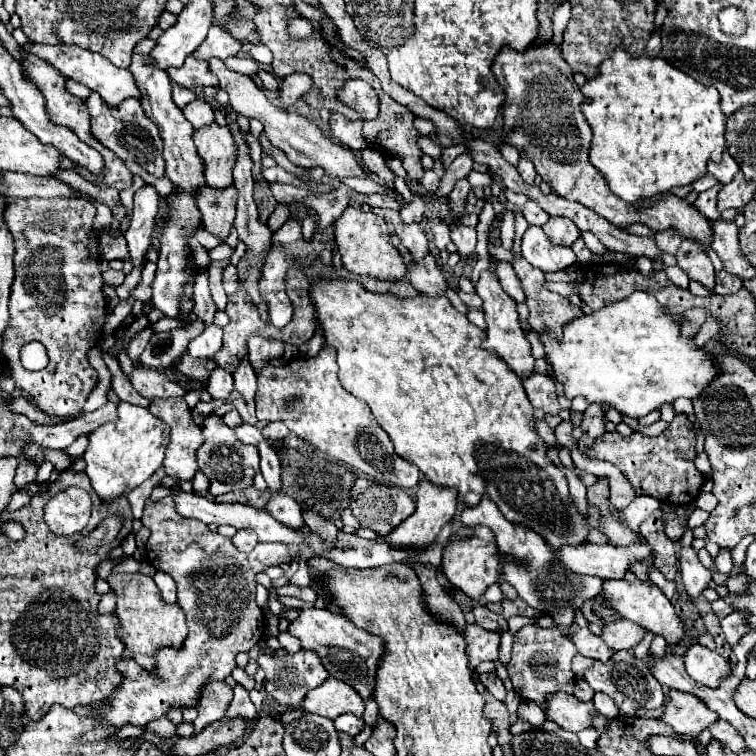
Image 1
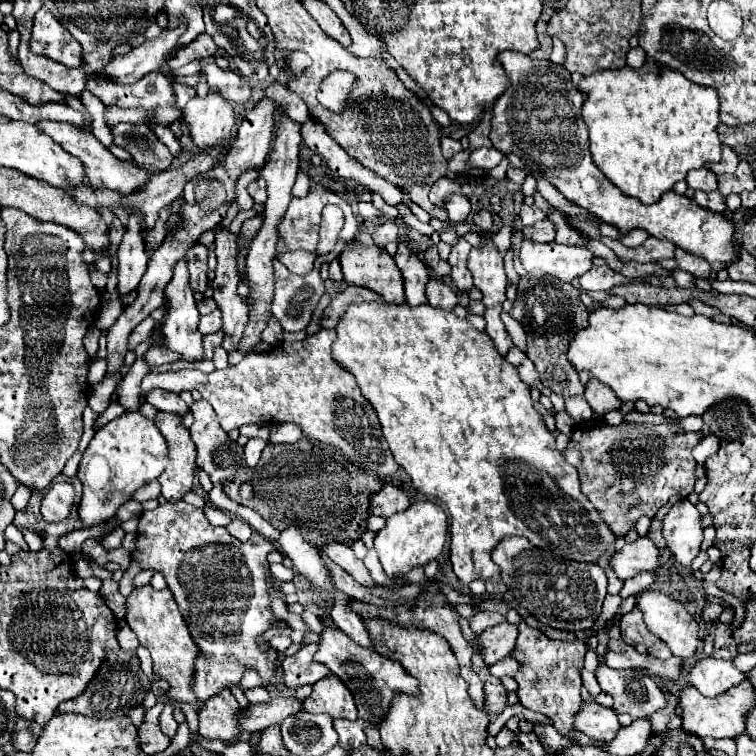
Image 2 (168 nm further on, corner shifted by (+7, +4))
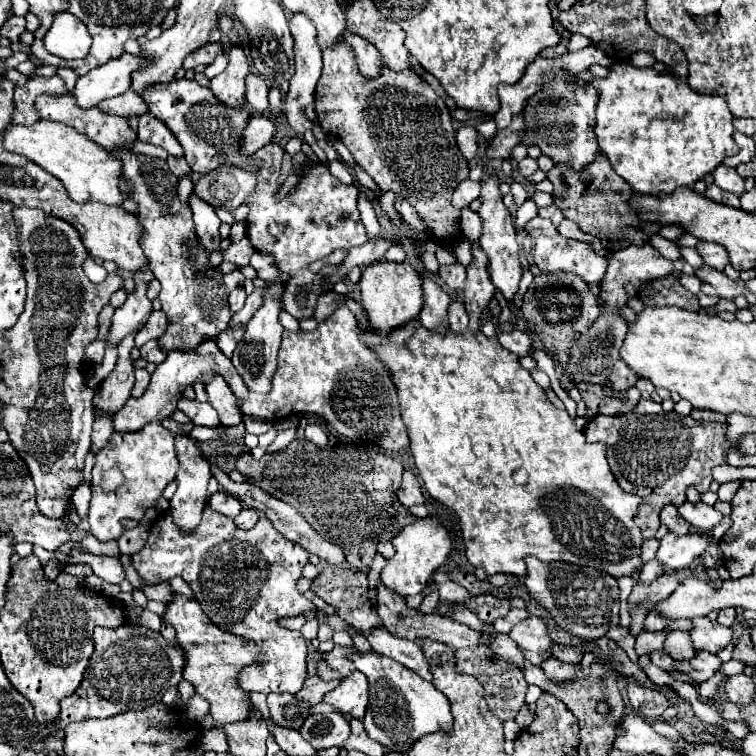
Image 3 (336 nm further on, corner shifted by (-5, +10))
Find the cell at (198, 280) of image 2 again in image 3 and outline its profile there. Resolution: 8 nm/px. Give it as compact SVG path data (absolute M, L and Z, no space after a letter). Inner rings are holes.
M196 193L190 195L188 203L194 211L194 225L196 225L200 245L206 247L208 251L220 249L220 235L218 235L220 219L218 219L214 207L208 205L206 201L202 201L200 197L196 197Z

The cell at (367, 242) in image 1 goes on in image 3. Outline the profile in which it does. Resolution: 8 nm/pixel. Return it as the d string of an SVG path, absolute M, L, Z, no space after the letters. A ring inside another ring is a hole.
M378 261L374 265L368 265L364 269L358 285L362 291L362 307L370 319L370 325L382 337L388 337L396 327L406 325L408 321L416 319L420 315L422 305L424 305L422 279L408 263Z

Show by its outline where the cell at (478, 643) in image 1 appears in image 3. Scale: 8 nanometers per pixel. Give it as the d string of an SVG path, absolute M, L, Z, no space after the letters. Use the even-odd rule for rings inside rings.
M530 615L526 621L518 623L512 629L510 637L520 645L520 649L524 651L524 657L534 665L540 665L542 661L552 657L554 641L550 639L546 623L540 617Z

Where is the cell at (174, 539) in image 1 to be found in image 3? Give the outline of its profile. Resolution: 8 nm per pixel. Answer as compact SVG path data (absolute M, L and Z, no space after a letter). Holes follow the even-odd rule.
M210 507L204 509L202 523L196 533L180 533L170 517L170 513L162 515L150 531L150 537L142 551L134 555L134 569L140 573L146 585L158 585L170 581L172 577L182 577L192 591L196 593L196 601L202 605L204 613L224 631L234 635L250 637L260 647L260 663L248 665L240 671L240 687L246 691L260 691L260 693L298 693L308 677L306 657L308 657L307 641L304 641L300 631L284 629L278 625L278 619L284 615L300 615L304 611L314 609L312 601L306 599L296 589L296 579L302 575L302 567L308 563L310 553L298 545L288 541L282 533L278 533L272 521L266 515L260 515L256 527L244 531L234 525L232 519L212 511Z

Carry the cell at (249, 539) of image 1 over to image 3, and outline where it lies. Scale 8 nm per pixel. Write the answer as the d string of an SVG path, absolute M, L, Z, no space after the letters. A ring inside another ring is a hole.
M242 509L242 513L234 519L234 523L240 527L240 529L252 529L258 521L258 511L256 509Z

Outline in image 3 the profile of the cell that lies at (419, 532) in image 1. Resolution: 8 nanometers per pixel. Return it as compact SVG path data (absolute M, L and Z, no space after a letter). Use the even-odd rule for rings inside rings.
M424 517L410 523L392 539L392 543L396 547L396 555L386 561L386 567L382 569L382 583L386 589L392 589L402 597L420 593L426 587L430 575L446 561L452 547L448 531L434 517Z

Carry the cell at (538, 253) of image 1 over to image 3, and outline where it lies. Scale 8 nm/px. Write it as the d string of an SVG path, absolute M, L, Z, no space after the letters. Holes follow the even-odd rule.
M562 235L538 237L532 257L542 273L572 273L588 285L600 283L608 267L608 259L594 253L588 243Z

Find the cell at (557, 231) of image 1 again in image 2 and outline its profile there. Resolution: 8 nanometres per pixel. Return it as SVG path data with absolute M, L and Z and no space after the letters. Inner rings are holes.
M542 219L540 223L532 225L532 227L522 227L524 237L532 239L532 241L540 241L540 243L550 243L556 237L556 227L550 219Z

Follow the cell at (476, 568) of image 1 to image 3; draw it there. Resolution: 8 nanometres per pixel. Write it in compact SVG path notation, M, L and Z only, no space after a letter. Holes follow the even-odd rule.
M352 303L348 305L350 311L354 311L354 315L358 317L360 327L364 329L362 341L366 341L380 357L380 361L384 361L384 365L392 371L392 377L396 381L396 389L398 389L398 399L400 399L400 411L402 411L402 419L408 427L408 437L410 437L410 449L412 455L416 459L416 467L420 471L420 477L424 481L426 491L440 503L444 503L446 507L450 507L456 517L460 519L460 531L462 531L462 539L464 539L464 547L466 547L466 557L474 567L482 567L488 575L492 573L506 573L506 575L514 575L514 577L526 577L528 569L524 563L524 557L534 555L544 563L556 563L556 561L564 561L564 563L572 563L572 565L580 565L580 567L594 567L610 577L632 577L634 571L642 571L642 559L640 559L640 549L644 543L642 531L640 527L634 523L634 517L638 513L638 507L642 503L642 499L634 493L626 493L622 491L622 487L616 483L608 461L606 461L606 445L604 443L588 443L584 433L576 429L574 419L566 413L566 409L556 409L544 389L530 377L530 373L526 369L522 369L522 365L518 363L518 355L506 351L496 337L488 339L484 333L472 335L470 331L466 333L454 333L448 329L448 333L432 333L428 329L424 329L420 325L418 319L402 325L400 329L396 329L392 333L390 339L384 339L380 335L376 335L374 331L370 331L368 327L368 317L366 311L358 305Z

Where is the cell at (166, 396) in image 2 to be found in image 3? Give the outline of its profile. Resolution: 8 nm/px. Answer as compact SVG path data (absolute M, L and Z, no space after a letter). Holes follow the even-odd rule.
M180 399L178 401L178 409L184 411L190 421L194 425L204 425L204 427L218 427L218 413L210 403L198 403L198 401L190 401L190 399Z

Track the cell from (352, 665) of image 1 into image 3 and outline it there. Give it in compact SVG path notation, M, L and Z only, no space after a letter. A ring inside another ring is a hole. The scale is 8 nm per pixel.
M352 653L356 669L368 677L370 683L370 703L364 717L364 729L374 741L378 741L386 751L406 753L420 737L436 731L452 731L450 701L440 693L430 681L424 681L410 669L404 669L398 661L380 657L378 653Z

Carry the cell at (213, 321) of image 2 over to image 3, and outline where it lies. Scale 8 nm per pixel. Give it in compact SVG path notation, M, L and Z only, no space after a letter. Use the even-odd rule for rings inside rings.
M236 287L232 293L230 293L230 311L232 313L236 313L236 311L240 311L242 307L244 307L244 301L246 301L246 291L244 291L244 287Z

